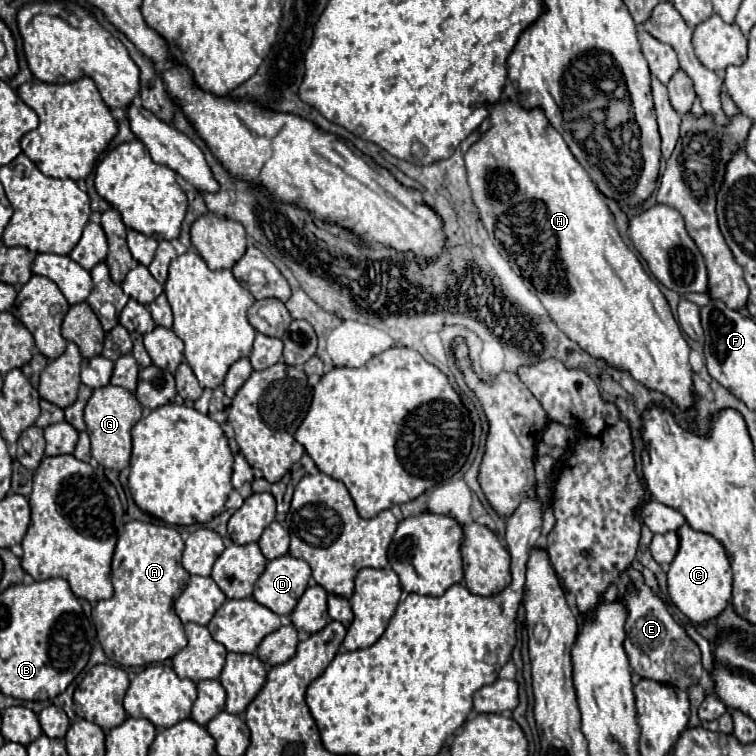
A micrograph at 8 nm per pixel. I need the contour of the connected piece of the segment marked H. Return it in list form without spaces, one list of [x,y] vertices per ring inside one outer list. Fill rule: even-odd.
[[[505,102],[489,106],[489,112],[493,126],[467,150],[465,166],[479,218],[499,254],[531,286],[569,340],[575,340],[575,344],[607,366],[623,368],[623,372],[645,388],[663,392],[679,412],[695,408],[693,370],[689,366],[691,348],[665,296],[643,270],[639,258],[621,240],[607,198],[591,182],[543,110],[525,110],[515,102]]]

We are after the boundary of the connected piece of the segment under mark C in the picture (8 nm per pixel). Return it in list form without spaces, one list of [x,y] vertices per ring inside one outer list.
[[[687,524],[679,528],[679,552],[667,572],[673,604],[697,626],[717,618],[731,600],[731,566],[723,546],[709,534],[695,532]]]

